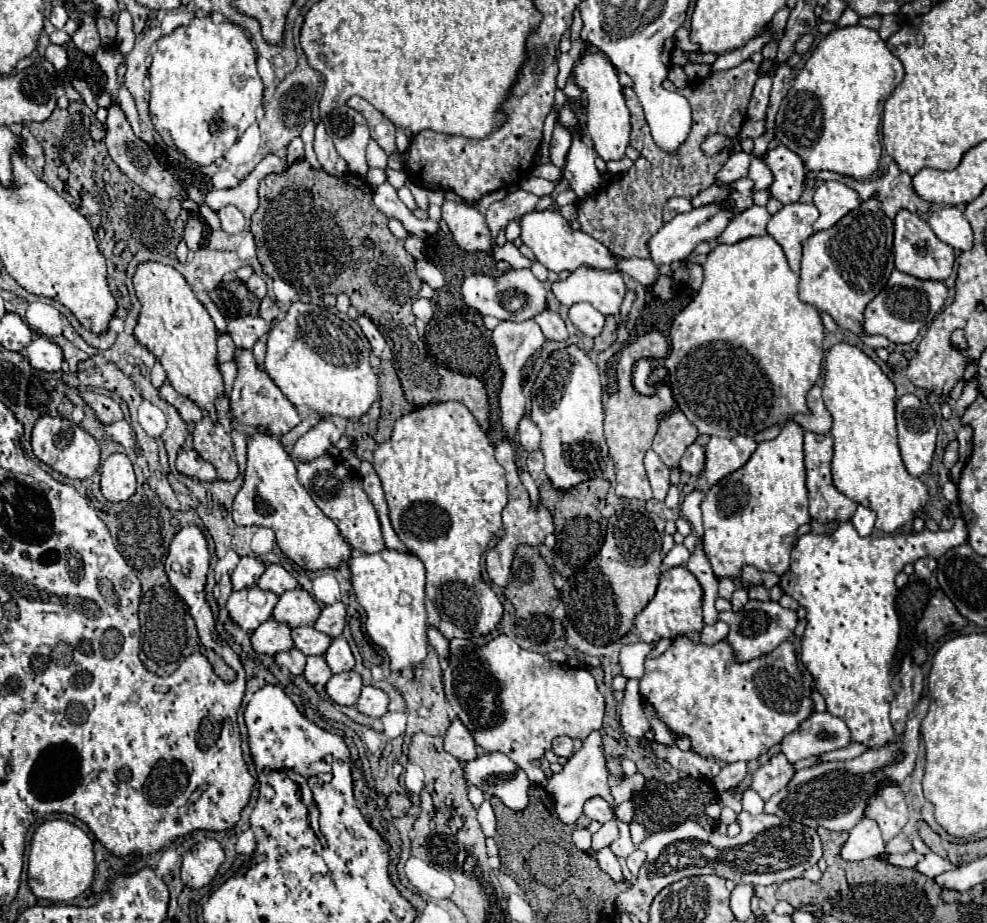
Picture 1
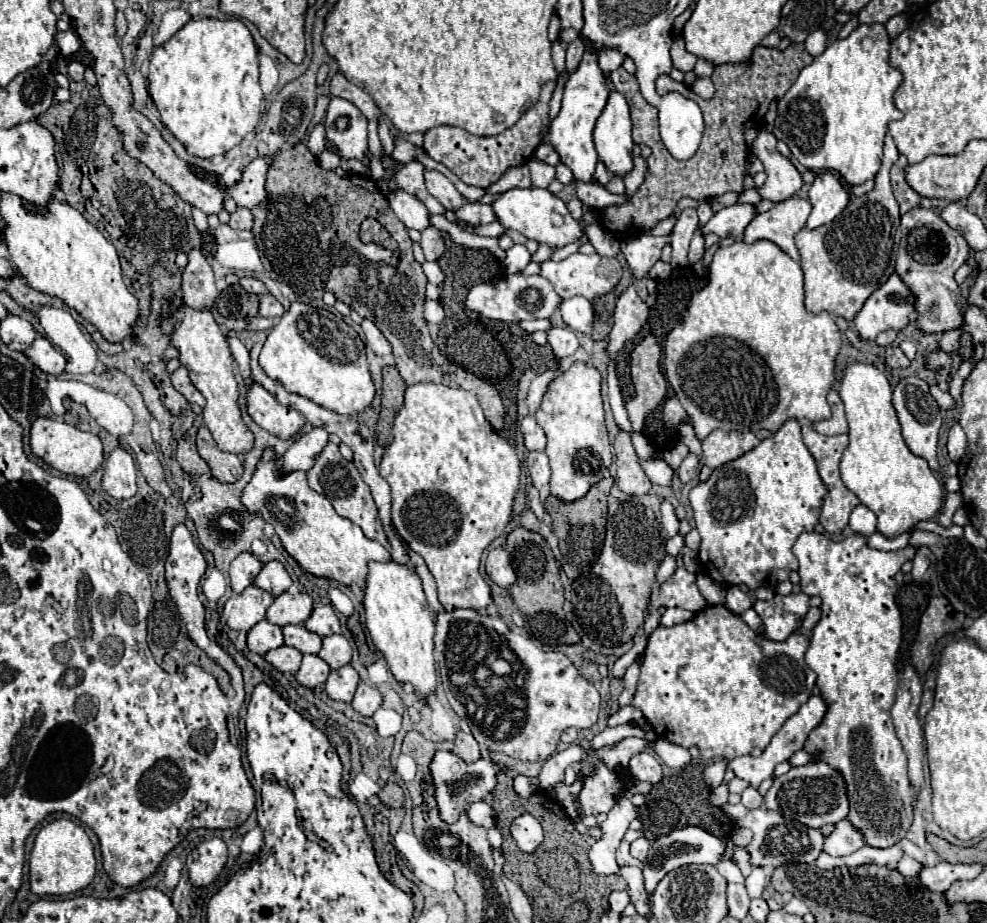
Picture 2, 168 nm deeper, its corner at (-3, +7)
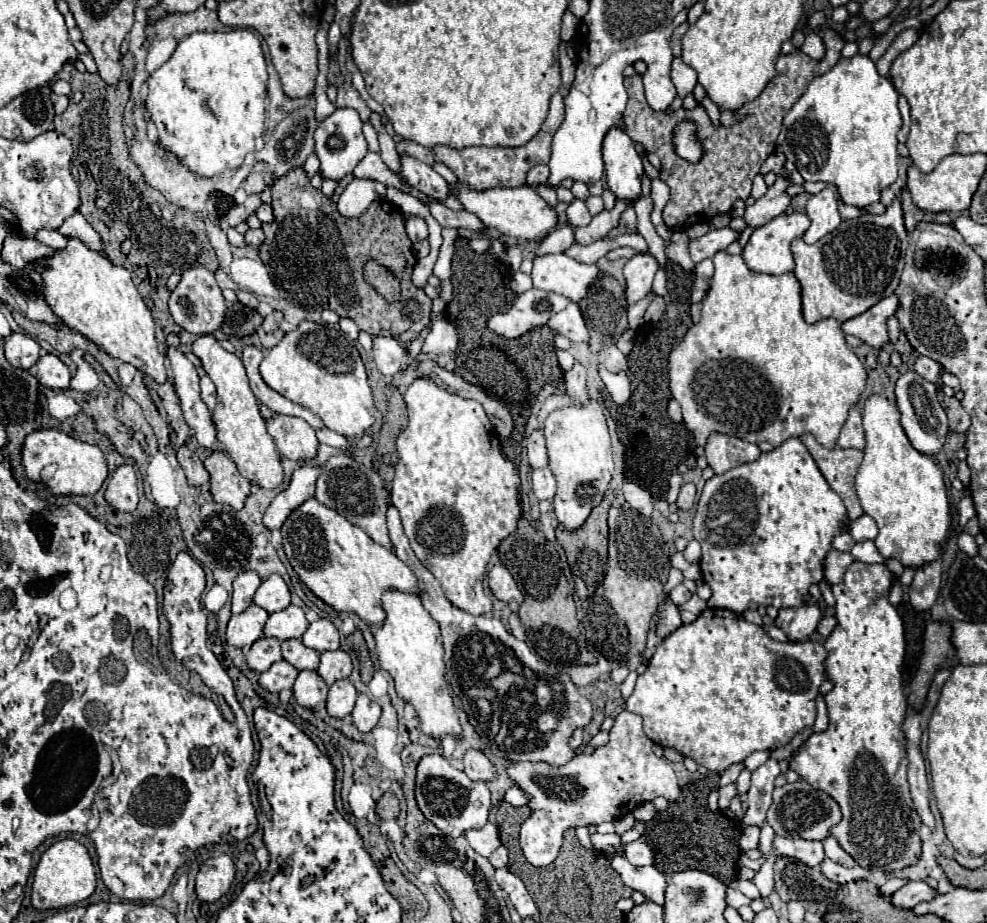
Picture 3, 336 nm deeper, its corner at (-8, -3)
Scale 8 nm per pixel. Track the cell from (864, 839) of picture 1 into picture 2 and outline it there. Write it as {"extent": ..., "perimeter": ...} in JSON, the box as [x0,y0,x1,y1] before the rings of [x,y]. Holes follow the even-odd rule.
{"extent":[823,819,866,857],"perimeter":[[[846,819],[846,821],[840,821],[836,825],[836,829],[826,837],[823,851],[826,851],[832,857],[846,857],[846,855],[852,855],[854,851],[858,851],[864,845],[866,845],[866,841],[864,841],[862,831],[858,831]]]}

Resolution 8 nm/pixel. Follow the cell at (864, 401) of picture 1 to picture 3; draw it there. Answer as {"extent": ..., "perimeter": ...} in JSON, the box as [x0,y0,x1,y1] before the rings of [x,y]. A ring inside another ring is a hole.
{"extent":[855,395,951,569],"perimeter":[[[873,395],[867,399],[863,413],[863,429],[867,445],[863,451],[865,455],[863,463],[855,475],[855,489],[863,511],[879,523],[879,535],[875,537],[875,547],[883,557],[893,557],[899,559],[905,567],[921,569],[933,563],[941,555],[943,543],[947,541],[949,535],[951,507],[947,499],[947,487],[943,481],[943,469],[935,463],[933,455],[923,455],[911,445],[901,427],[901,417],[897,407],[891,405],[885,397]]]}

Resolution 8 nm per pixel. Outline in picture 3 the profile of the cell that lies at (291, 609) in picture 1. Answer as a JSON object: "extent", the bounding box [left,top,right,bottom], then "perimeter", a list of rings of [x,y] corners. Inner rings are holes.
{"extent":[263,605,309,641],"perimeter":[[[289,605],[287,609],[269,615],[269,619],[265,623],[265,629],[263,629],[263,635],[275,637],[279,641],[301,639],[301,635],[305,633],[307,627],[309,627],[309,623],[305,619],[303,609],[299,609],[295,605]]]}

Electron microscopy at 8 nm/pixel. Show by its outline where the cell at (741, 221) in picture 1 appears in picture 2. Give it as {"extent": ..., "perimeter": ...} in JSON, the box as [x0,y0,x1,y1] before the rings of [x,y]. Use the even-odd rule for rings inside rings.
{"extent":[700,203,758,241],"perimeter":[[[736,203],[732,207],[720,209],[718,213],[714,213],[714,217],[700,227],[702,233],[716,233],[718,237],[732,237],[734,241],[740,241],[746,227],[750,225],[750,221],[758,215],[756,205],[750,203]]]}

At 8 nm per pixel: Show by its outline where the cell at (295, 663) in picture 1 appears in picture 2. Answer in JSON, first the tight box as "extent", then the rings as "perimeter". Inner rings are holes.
{"extent":[266,645,302,673],"perimeter":[[[282,645],[278,649],[272,649],[266,653],[266,661],[272,663],[278,671],[282,673],[296,673],[300,669],[300,661],[302,661],[302,653],[294,647]]]}

